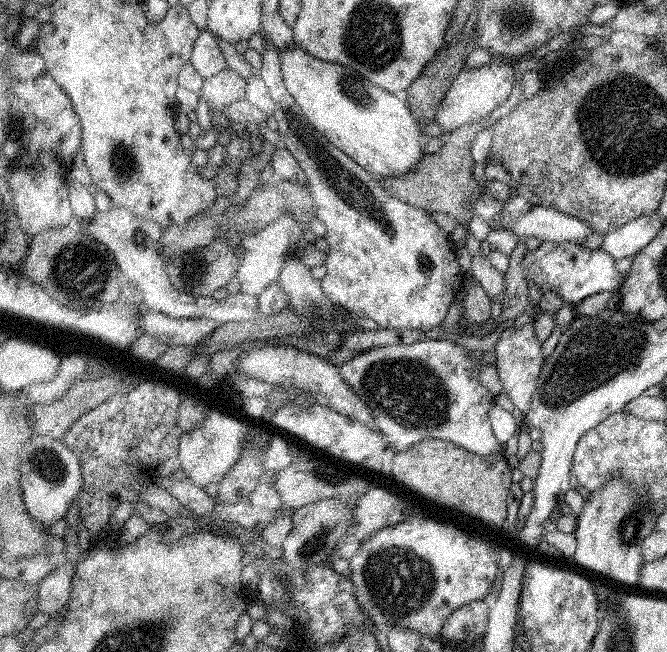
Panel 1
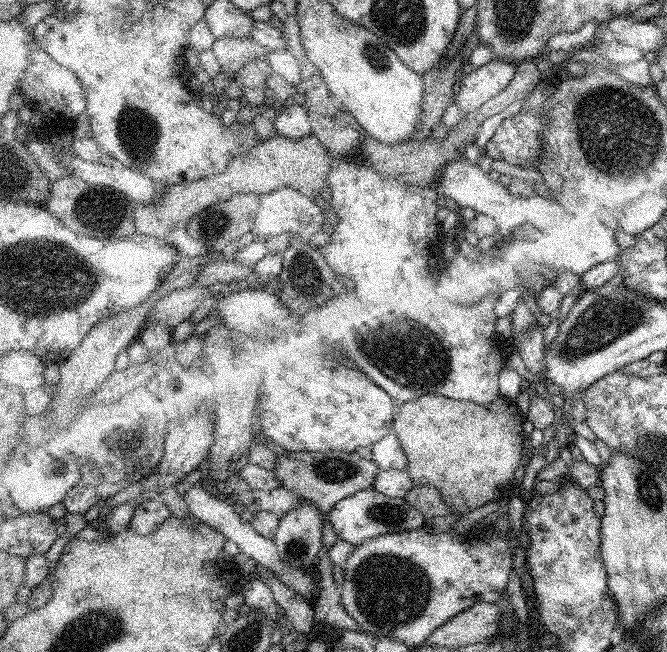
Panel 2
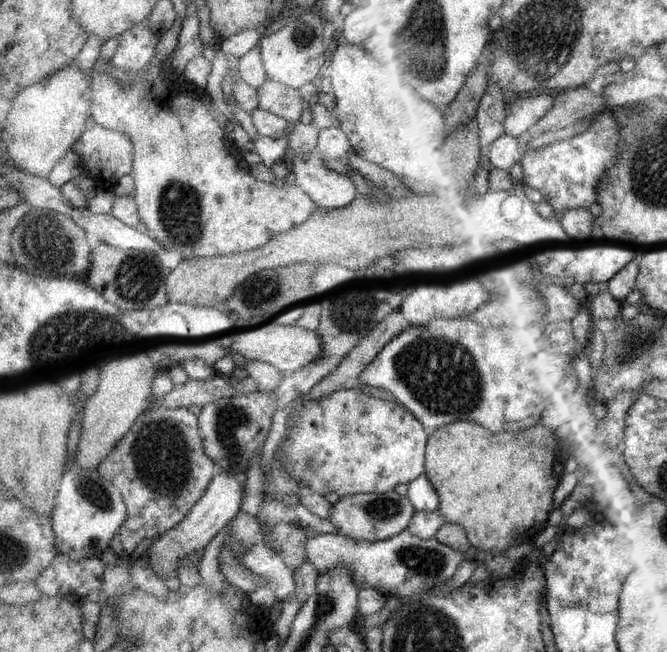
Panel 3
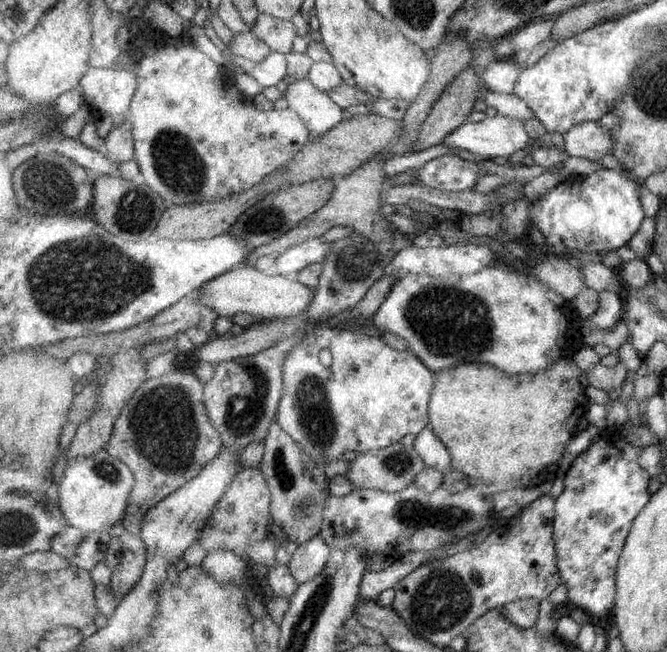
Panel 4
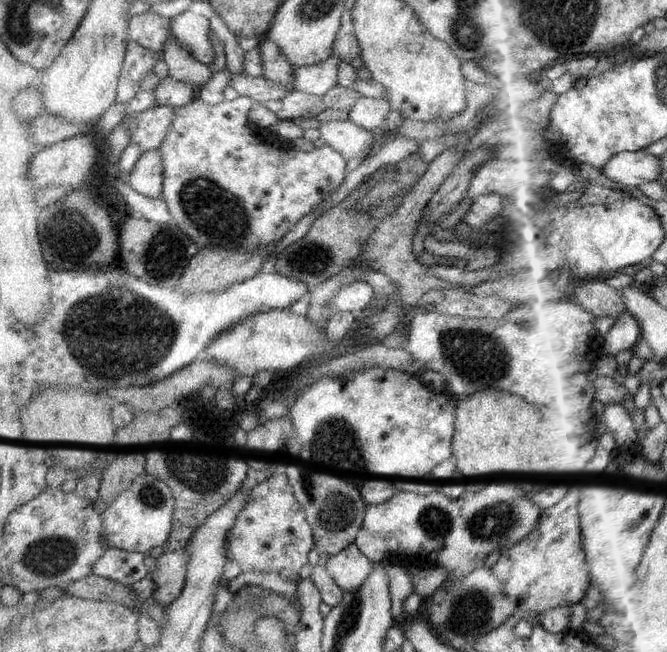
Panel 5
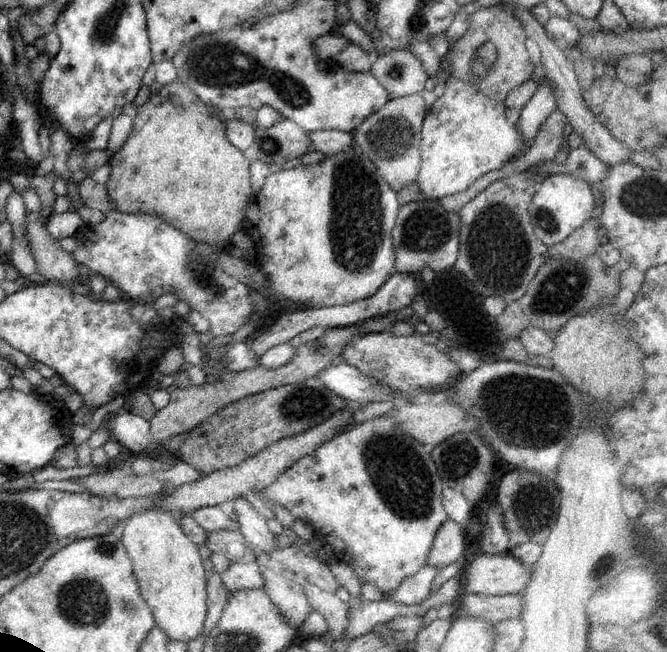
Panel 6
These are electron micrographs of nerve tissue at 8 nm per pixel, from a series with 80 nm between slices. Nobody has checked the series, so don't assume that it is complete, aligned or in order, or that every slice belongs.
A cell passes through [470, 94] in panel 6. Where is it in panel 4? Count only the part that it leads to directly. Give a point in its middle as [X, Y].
[245, 516]

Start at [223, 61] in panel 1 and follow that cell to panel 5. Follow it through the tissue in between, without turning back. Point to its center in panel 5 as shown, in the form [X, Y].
[317, 79]

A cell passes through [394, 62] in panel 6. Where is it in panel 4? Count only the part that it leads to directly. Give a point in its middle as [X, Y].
[312, 559]

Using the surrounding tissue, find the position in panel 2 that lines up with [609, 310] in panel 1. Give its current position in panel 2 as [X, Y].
[618, 280]

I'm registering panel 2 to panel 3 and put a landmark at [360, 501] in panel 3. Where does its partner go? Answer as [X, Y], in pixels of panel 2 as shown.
[321, 460]

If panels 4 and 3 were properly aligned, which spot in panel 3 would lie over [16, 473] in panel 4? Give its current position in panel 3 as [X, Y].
[15, 496]

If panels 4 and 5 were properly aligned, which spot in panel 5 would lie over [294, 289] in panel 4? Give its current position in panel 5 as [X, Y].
[323, 336]

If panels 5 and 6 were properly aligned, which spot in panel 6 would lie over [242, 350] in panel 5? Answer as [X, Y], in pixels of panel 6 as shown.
[406, 354]

